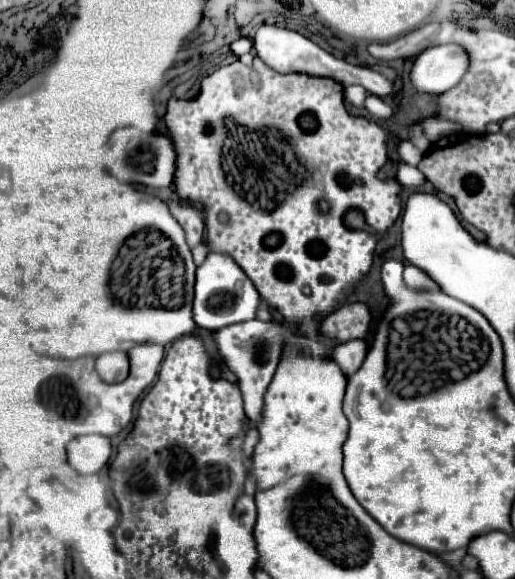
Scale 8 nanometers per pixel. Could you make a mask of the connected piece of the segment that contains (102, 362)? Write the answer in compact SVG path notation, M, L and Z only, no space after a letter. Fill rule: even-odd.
M123 351L103 353L97 357L95 367L105 383L121 383L129 375L129 355Z

